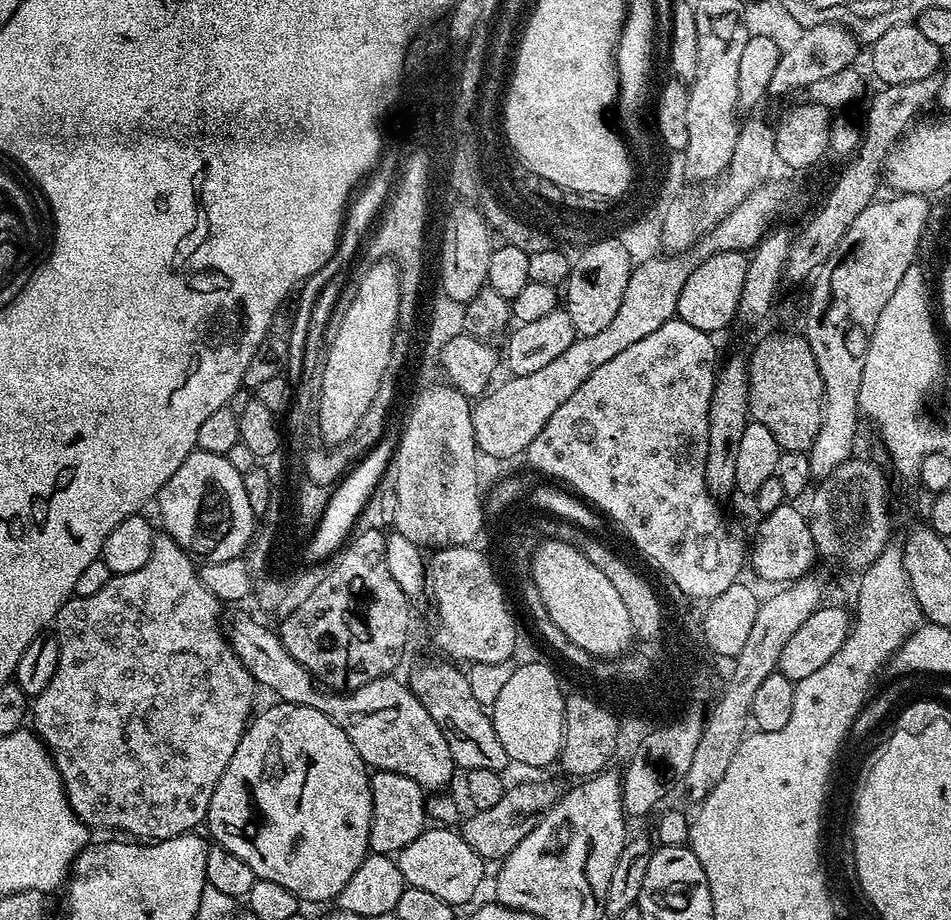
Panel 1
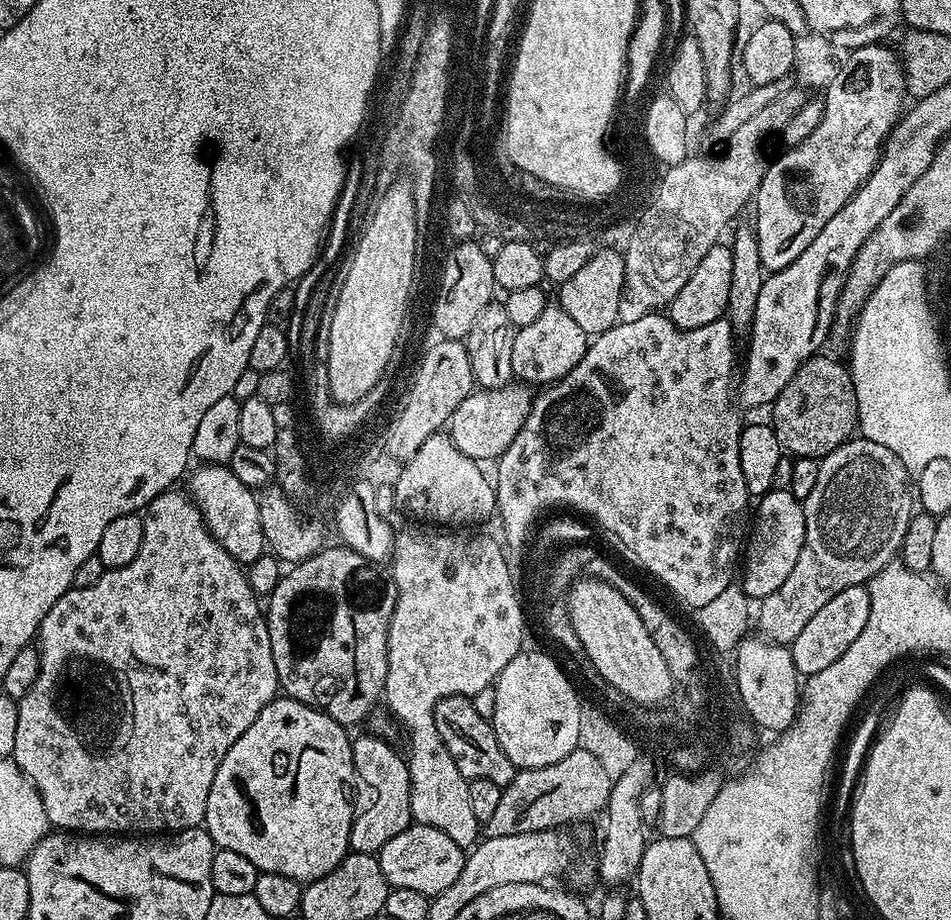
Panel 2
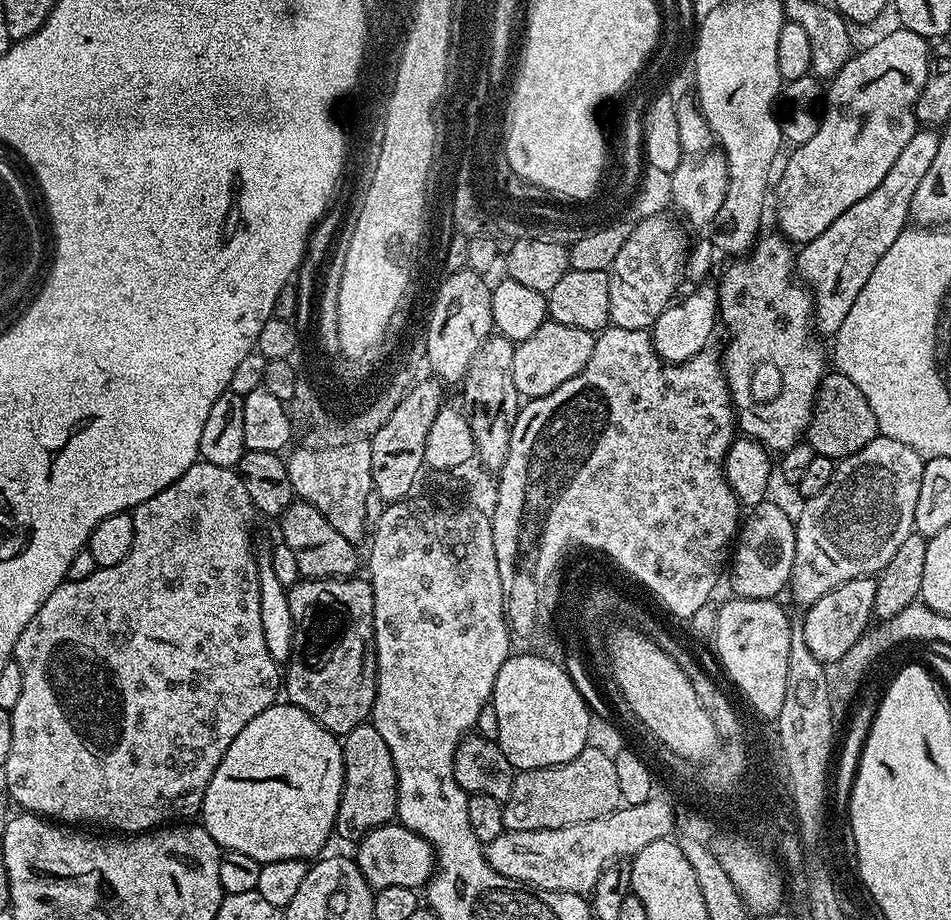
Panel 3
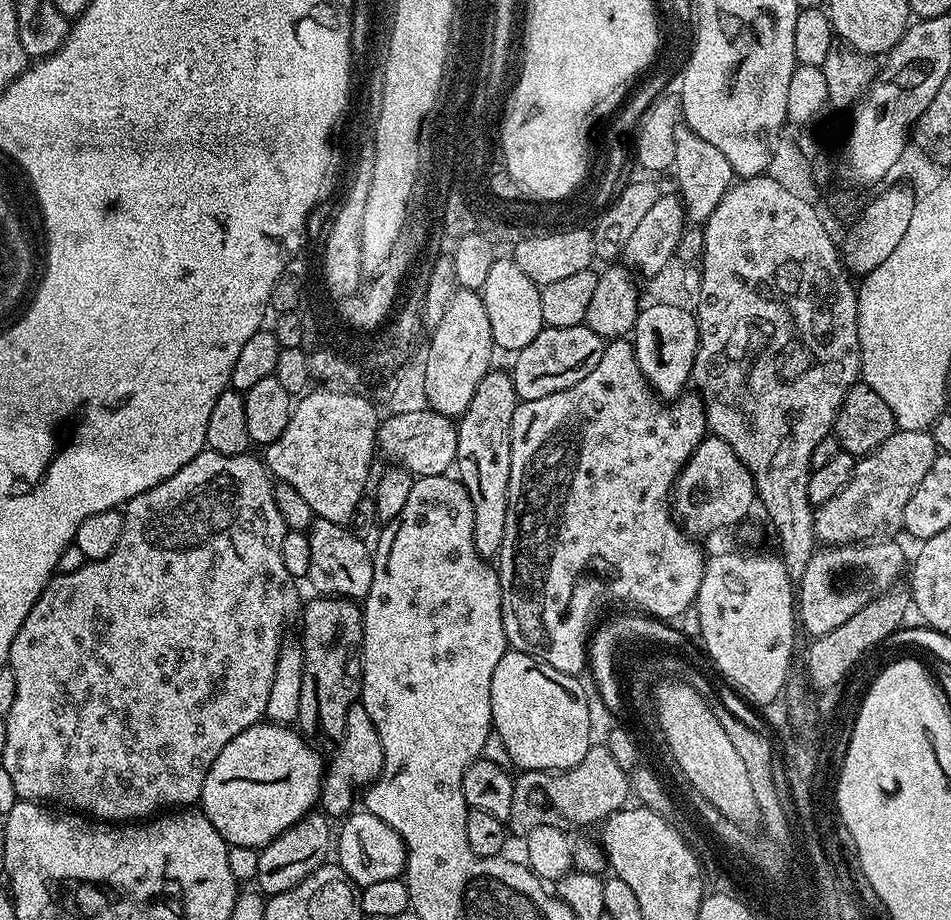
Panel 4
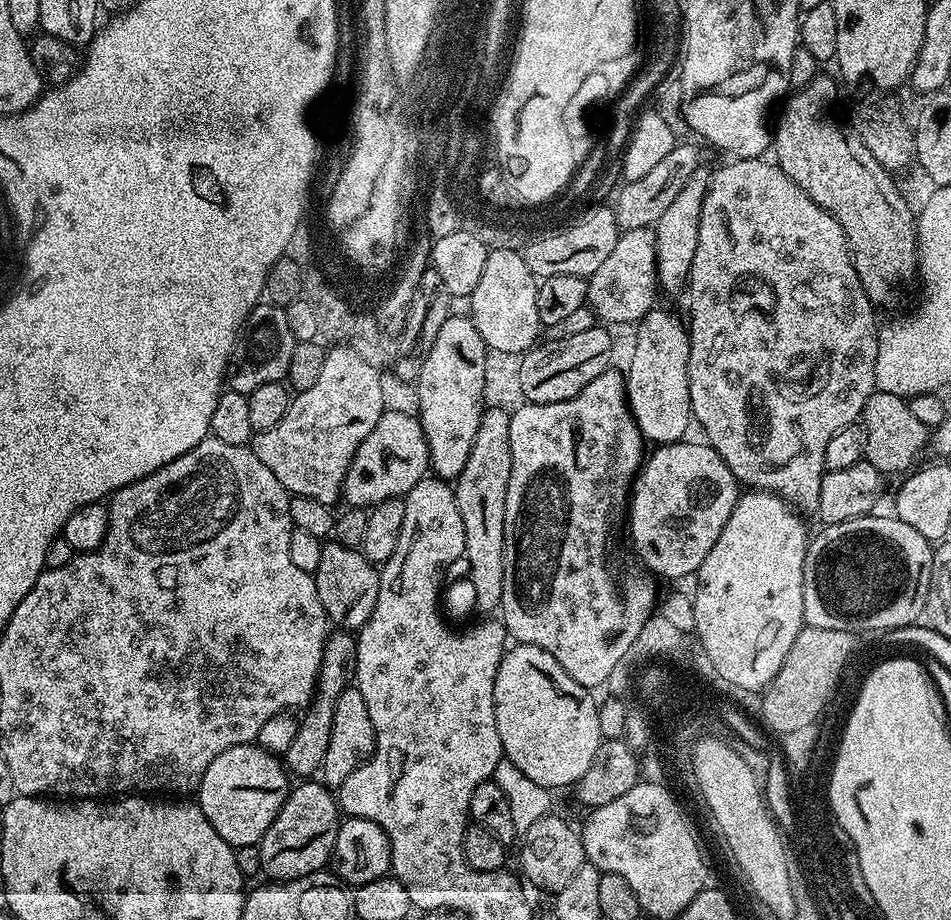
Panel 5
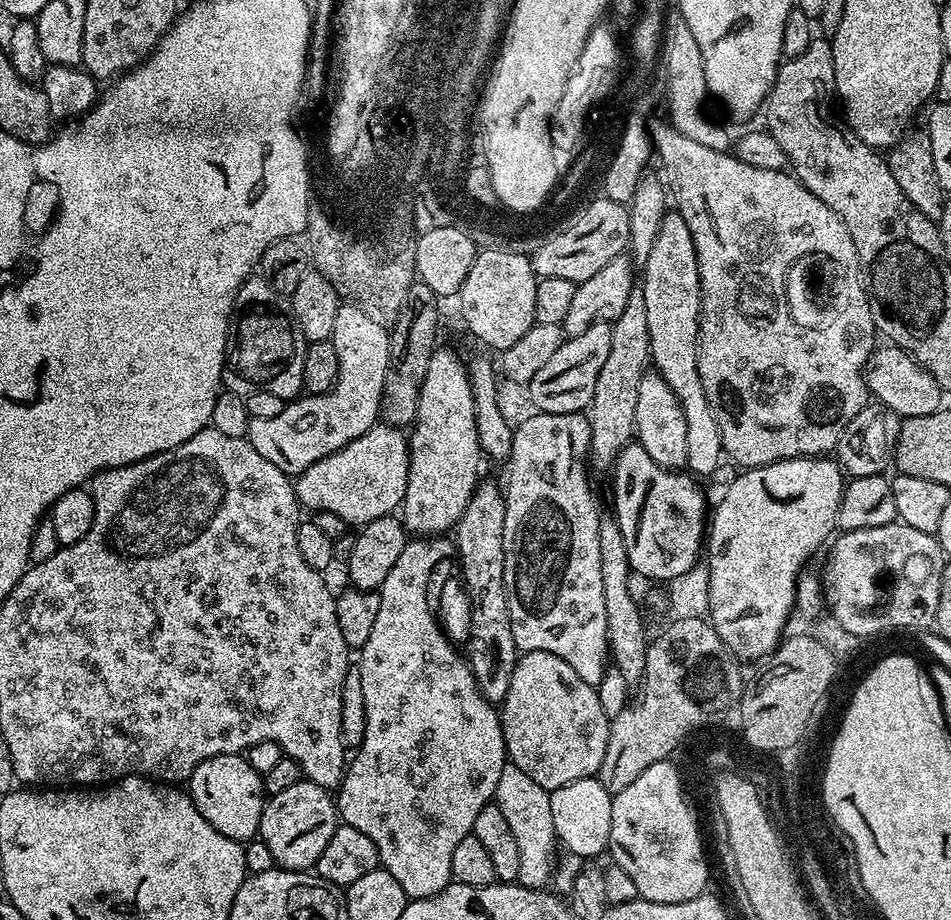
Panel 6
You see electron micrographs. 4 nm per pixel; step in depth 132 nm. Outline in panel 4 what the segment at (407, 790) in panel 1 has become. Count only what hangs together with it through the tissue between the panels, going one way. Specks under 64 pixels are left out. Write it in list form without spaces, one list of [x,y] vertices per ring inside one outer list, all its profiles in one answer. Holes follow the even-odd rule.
[[[357,702],[350,706],[346,714],[344,737],[331,756],[324,770],[324,781],[320,784],[318,808],[329,818],[335,818],[335,816],[344,818],[353,811],[352,803],[355,800],[357,803],[358,793],[380,777],[380,771],[384,765],[382,738],[378,730],[374,730],[374,721],[370,719],[370,714],[366,714],[363,704]]]

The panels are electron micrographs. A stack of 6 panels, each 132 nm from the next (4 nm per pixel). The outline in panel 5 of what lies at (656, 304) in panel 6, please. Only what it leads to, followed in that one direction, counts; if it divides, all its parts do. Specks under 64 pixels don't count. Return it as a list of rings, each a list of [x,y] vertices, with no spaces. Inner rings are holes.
[[[701,170],[695,172],[690,178],[690,182],[686,182],[686,186],[682,186],[682,191],[678,193],[678,198],[674,198],[674,202],[670,202],[668,207],[662,214],[662,218],[658,218],[658,222],[654,226],[654,243],[656,246],[656,276],[659,280],[659,287],[665,292],[676,292],[685,287],[688,283],[688,275],[690,274],[690,266],[694,262],[694,250],[698,250],[698,222],[702,218],[702,202],[704,196],[708,192],[708,181],[710,179],[707,171]]]

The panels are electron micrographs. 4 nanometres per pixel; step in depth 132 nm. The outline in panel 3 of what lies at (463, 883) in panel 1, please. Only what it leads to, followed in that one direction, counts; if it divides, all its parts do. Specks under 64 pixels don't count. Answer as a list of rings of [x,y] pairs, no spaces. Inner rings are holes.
[[[399,822],[370,829],[360,837],[358,847],[360,849],[354,852],[354,859],[373,890],[386,886],[406,886],[420,890],[432,879],[436,870],[436,854],[432,851],[432,844]]]

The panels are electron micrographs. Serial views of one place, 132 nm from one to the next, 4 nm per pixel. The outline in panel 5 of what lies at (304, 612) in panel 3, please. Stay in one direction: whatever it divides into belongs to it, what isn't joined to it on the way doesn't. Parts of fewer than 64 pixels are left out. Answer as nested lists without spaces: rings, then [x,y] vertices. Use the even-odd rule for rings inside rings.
[[[348,630],[333,631],[324,646],[324,667],[316,686],[316,695],[313,696],[312,703],[308,705],[303,715],[299,717],[298,734],[294,734],[294,743],[282,757],[285,769],[293,777],[312,778],[319,773],[322,762],[326,758],[326,746],[330,746],[330,730],[334,722],[334,702],[338,702],[338,694],[342,694],[342,690],[346,690],[353,683],[355,675],[356,636]]]

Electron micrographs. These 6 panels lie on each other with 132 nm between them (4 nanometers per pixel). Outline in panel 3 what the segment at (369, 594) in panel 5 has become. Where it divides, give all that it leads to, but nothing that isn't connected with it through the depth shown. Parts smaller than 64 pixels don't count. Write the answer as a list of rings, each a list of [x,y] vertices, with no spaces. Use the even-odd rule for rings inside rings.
[[[294,502],[279,517],[282,543],[294,550],[294,558],[298,558],[298,570],[301,577],[310,580],[327,580],[329,578],[352,578],[357,575],[356,567],[361,567],[362,556],[356,553],[357,545],[353,541],[342,538],[330,522],[313,504]]]

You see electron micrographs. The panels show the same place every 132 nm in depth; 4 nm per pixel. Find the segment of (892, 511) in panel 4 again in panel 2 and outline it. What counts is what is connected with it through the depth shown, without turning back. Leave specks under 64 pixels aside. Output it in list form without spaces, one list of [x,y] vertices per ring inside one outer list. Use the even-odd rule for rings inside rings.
[[[850,438],[820,461],[818,482],[814,482],[814,490],[810,490],[802,503],[806,518],[802,554],[798,562],[794,562],[794,570],[790,570],[786,582],[782,582],[774,594],[759,601],[760,613],[756,612],[754,616],[755,623],[756,620],[760,623],[758,632],[761,637],[785,646],[791,645],[792,640],[802,634],[806,622],[810,622],[810,618],[814,618],[834,594],[842,594],[842,590],[850,586],[867,585],[878,570],[897,559],[914,515],[914,480],[906,466],[902,466],[898,454],[886,450],[886,446],[878,446],[878,442],[863,438]]]

